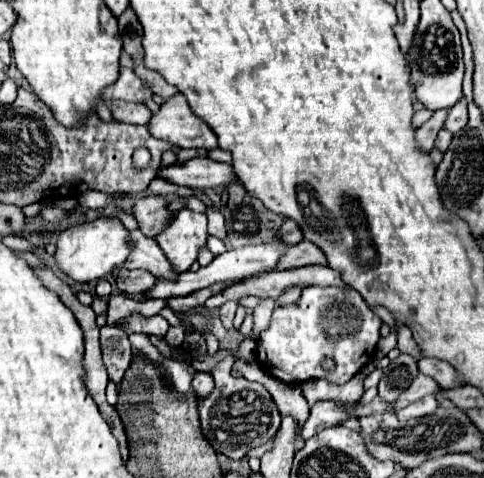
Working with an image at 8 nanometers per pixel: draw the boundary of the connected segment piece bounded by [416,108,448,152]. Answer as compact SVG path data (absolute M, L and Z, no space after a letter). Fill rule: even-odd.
M446 108L436 110L434 116L416 130L416 140L418 140L418 144L420 144L426 152L430 152L430 148L434 146L434 140L436 140L436 136L438 136L438 130L444 126L446 116L448 116L448 110L446 110Z

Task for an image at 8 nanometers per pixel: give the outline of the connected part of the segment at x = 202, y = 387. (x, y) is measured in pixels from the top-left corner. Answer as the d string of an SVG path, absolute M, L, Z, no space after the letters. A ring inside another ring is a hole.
M198 372L198 374L194 376L194 380L192 380L192 388L194 388L198 400L204 400L204 398L212 392L212 388L214 388L214 380L210 378L210 374Z

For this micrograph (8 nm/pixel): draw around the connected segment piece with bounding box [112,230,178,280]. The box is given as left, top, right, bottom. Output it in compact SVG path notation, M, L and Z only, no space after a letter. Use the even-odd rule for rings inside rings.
M140 230L130 232L130 256L126 258L126 262L122 266L118 266L118 270L112 272L112 278L116 280L120 270L136 270L136 268L144 268L148 272L152 272L156 278L176 278L178 274L174 274L170 270L170 262L166 262L166 256L162 254L160 246L156 244L156 240L152 238L144 238L144 234Z

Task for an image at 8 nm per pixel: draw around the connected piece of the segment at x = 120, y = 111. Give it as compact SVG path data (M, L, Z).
M114 100L110 102L110 112L112 118L124 124L148 124L152 112L144 106L144 104L134 104L134 102L122 102L122 100Z

